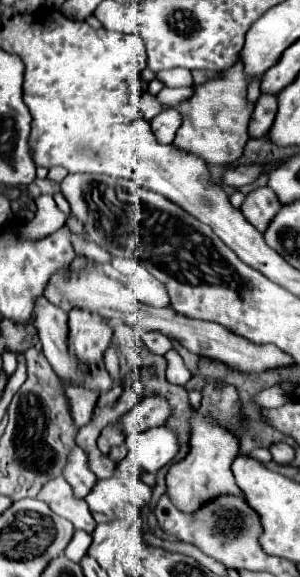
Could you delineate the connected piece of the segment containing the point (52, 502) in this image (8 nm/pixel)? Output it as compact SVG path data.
M55 478L47 482L41 492L37 494L39 500L51 506L55 514L68 519L76 529L81 529L92 534L96 527L96 522L89 511L85 500L78 500L74 497L73 490L67 480Z

